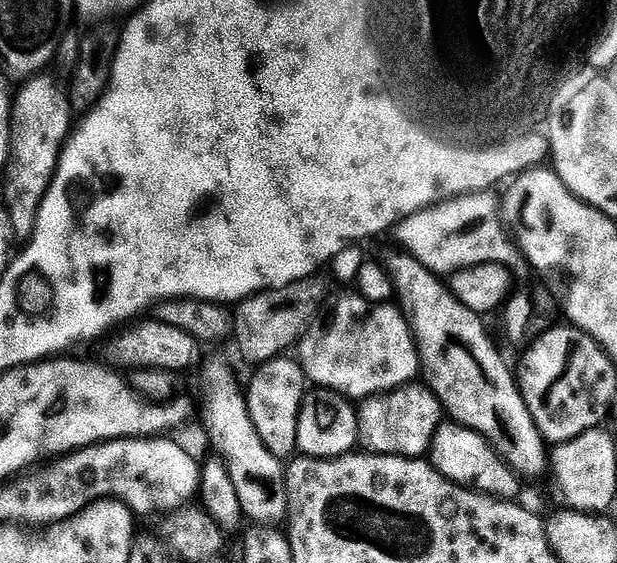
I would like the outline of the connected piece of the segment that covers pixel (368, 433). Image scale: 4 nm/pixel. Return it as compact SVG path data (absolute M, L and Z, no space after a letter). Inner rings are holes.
M416 382L369 396L358 408L359 447L382 456L423 457L431 449L432 436L442 423L442 409L433 400L427 387Z

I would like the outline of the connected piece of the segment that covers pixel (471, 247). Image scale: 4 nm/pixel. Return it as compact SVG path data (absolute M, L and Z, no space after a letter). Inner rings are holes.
M487 191L465 194L405 215L394 229L394 235L400 239L399 247L437 274L461 272L464 268L489 263L499 257L496 255L506 228L498 211L497 197L495 200L488 195L492 194Z

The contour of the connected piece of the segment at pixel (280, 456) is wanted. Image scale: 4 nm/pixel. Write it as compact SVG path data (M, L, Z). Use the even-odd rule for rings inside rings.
M287 355L277 356L255 369L256 372L246 384L246 399L250 422L254 422L254 430L258 430L258 438L266 446L266 450L281 462L288 462L297 455L298 442L297 422L300 418L299 401L303 399L304 386L309 379L304 375L304 368L299 359L288 360Z

